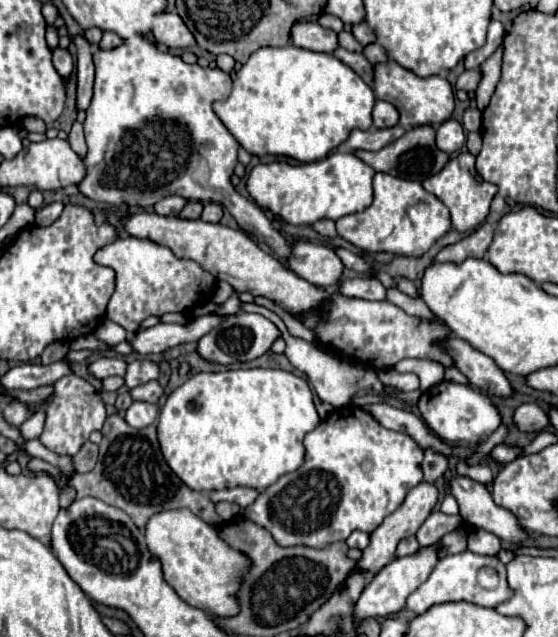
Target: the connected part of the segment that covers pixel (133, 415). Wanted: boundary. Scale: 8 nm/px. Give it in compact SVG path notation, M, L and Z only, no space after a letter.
M133 401L133 405L125 413L125 421L135 429L147 427L155 419L157 419L157 407L151 403L145 403L145 401Z

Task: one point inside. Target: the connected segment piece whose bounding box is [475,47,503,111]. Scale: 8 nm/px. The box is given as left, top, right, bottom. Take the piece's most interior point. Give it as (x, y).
(490, 70)

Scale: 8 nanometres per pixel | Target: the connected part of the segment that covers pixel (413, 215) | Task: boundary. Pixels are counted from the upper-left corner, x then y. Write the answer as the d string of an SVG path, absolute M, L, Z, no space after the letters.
M375 173L373 189L375 199L365 211L345 215L335 221L339 237L347 239L355 247L367 251L389 251L395 255L417 257L449 231L449 209L435 195L427 193L421 183L399 179L387 173Z

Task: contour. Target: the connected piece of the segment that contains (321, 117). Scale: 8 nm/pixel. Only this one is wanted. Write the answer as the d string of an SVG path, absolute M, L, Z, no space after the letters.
M295 45L263 47L237 71L233 91L225 101L217 101L213 111L251 155L285 155L297 161L319 161L335 147L347 141L353 129L369 129L373 125L371 111L375 105L373 89L345 63L329 53L315 53Z

